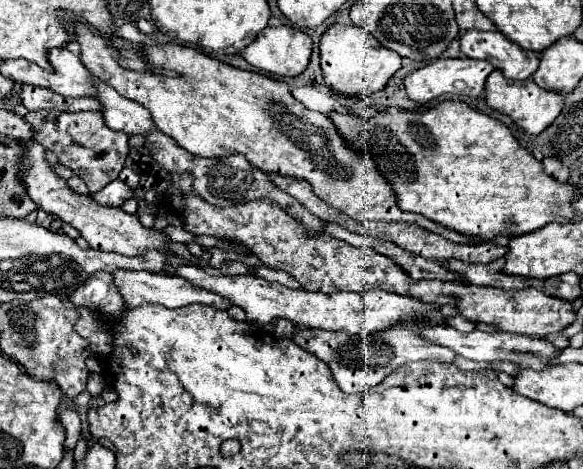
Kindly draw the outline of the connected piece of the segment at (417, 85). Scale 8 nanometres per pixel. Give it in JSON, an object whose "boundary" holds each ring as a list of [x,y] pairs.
{"boundary":[[[438,58],[418,70],[414,70],[412,74],[408,74],[404,78],[404,86],[408,92],[408,98],[420,104],[426,104],[428,100],[434,100],[438,96],[442,96],[444,92],[452,92],[452,94],[466,94],[472,98],[478,98],[484,92],[484,82],[488,78],[488,74],[494,70],[494,66],[486,60],[472,60],[472,58]]]}

